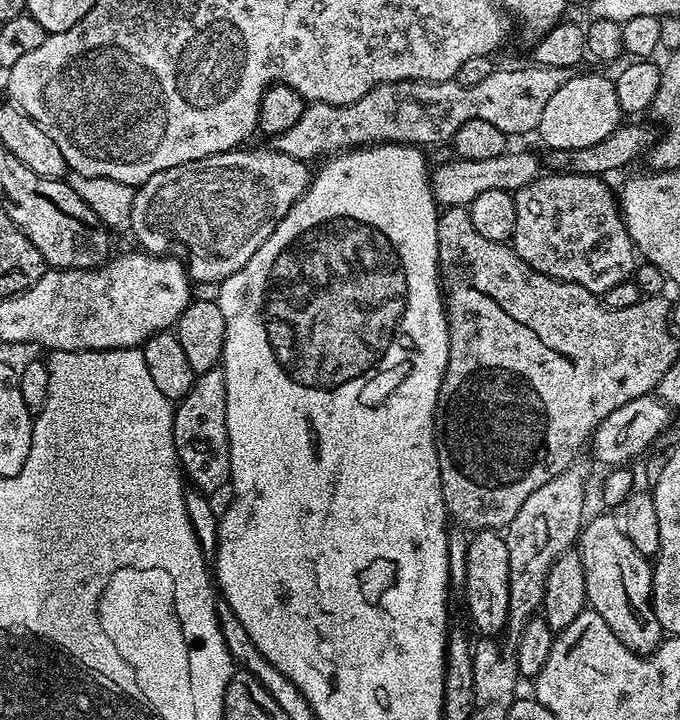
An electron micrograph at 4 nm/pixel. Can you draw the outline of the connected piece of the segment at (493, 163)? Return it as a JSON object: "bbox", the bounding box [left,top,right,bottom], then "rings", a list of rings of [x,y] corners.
{"bbox":[430,150,542,208],"rings":[[[509,150],[498,158],[485,158],[482,162],[451,158],[445,164],[440,164],[431,169],[430,183],[432,192],[436,196],[437,205],[444,208],[462,208],[474,202],[482,190],[506,190],[513,194],[530,182],[534,182],[541,175],[542,164],[528,152],[515,152]]]}

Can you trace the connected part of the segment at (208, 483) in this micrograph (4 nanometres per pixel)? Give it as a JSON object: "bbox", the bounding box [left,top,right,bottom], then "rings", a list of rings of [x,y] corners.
{"bbox":[174,366,232,494],"rings":[[[217,366],[199,373],[184,400],[174,408],[174,446],[183,475],[199,493],[213,494],[232,478],[230,442],[226,426],[226,378],[223,367]]]}

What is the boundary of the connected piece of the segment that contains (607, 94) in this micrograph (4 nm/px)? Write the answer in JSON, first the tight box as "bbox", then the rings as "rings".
{"bbox":[538,74,622,152],"rings":[[[574,74],[554,94],[554,98],[550,98],[550,102],[546,102],[546,110],[542,110],[538,136],[544,139],[543,147],[545,149],[557,148],[573,152],[574,150],[582,150],[582,146],[594,146],[598,142],[602,142],[602,138],[606,138],[615,128],[619,128],[621,123],[622,113],[618,106],[615,83],[609,77],[607,80],[604,76]]]}

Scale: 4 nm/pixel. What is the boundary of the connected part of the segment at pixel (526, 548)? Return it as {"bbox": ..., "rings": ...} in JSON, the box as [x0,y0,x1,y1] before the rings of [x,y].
{"bbox":[504,462,588,638],"rings":[[[574,462],[562,474],[558,474],[554,478],[550,478],[550,482],[546,482],[546,486],[538,486],[538,490],[534,490],[534,494],[530,494],[530,498],[526,498],[526,502],[522,502],[522,510],[518,510],[518,514],[514,514],[514,522],[510,522],[506,529],[504,540],[506,549],[509,550],[509,614],[506,632],[507,635],[512,635],[512,638],[519,637],[520,633],[524,631],[525,626],[528,625],[528,621],[541,611],[543,590],[546,586],[547,575],[550,574],[550,568],[556,559],[568,552],[569,549],[571,549],[573,545],[577,543],[581,527],[585,523],[586,515],[584,516],[584,483],[586,483],[588,480],[588,468],[586,465],[580,463],[581,462]]]}

